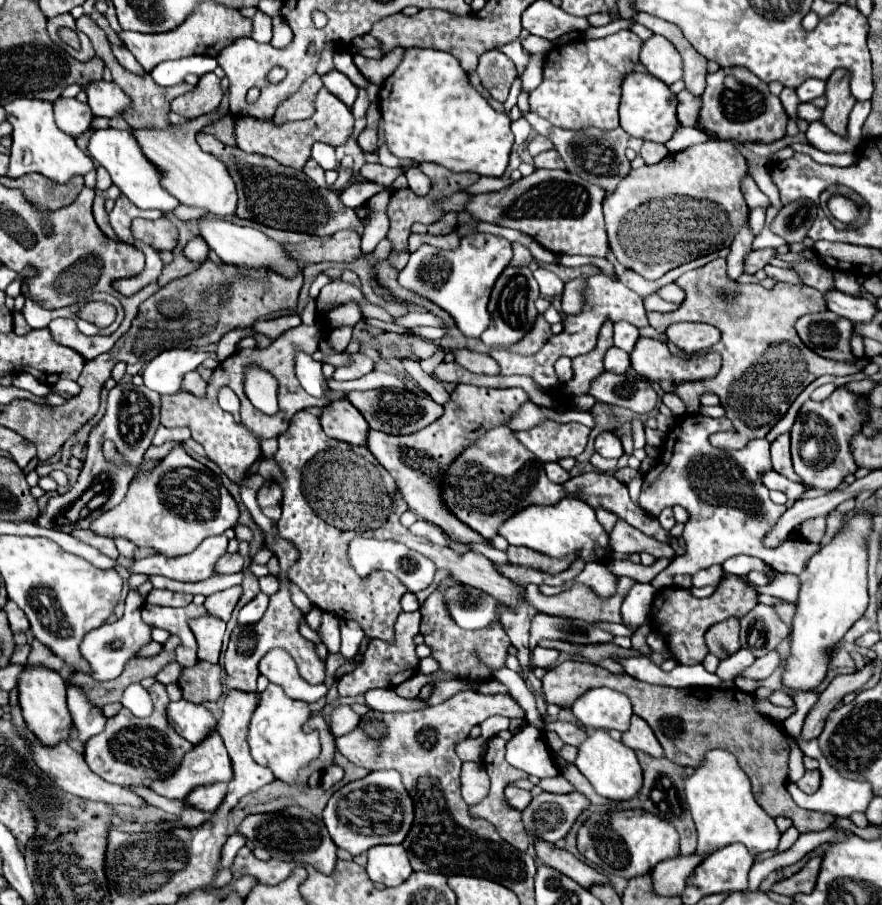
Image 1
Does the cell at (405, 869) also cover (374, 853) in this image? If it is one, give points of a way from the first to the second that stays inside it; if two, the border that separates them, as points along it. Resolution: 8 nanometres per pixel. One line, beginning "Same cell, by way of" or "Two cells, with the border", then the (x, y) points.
Same cell, by way of (390, 869)

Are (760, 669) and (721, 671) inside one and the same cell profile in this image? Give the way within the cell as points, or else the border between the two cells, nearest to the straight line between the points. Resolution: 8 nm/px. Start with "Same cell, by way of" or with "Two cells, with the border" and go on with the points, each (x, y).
Two cells, with the border (739, 677), (739, 675), (748, 666), (751, 666), (754, 663), (755, 658)

